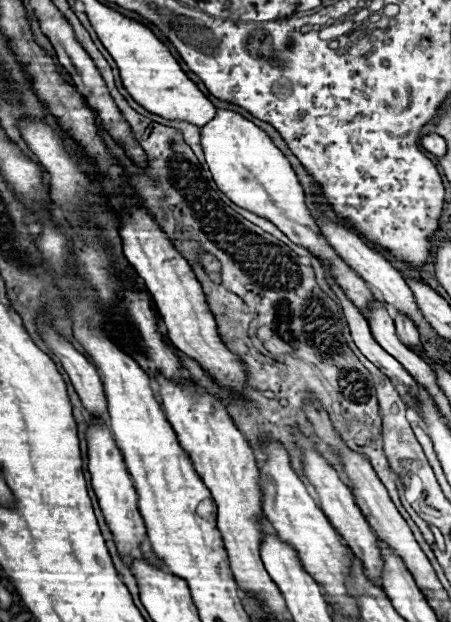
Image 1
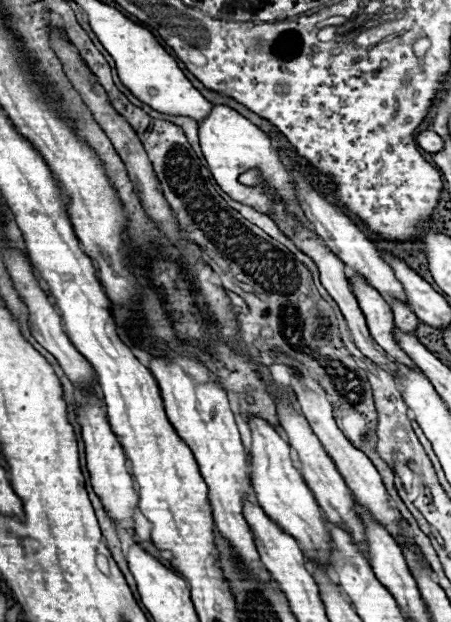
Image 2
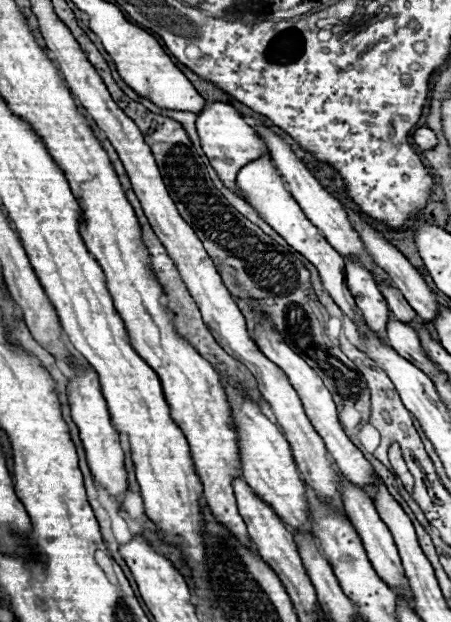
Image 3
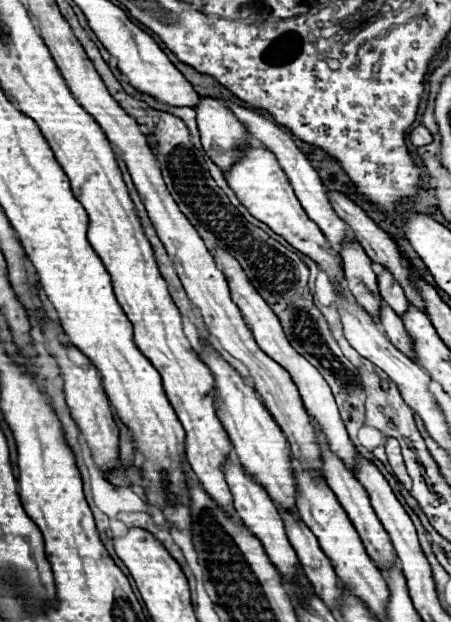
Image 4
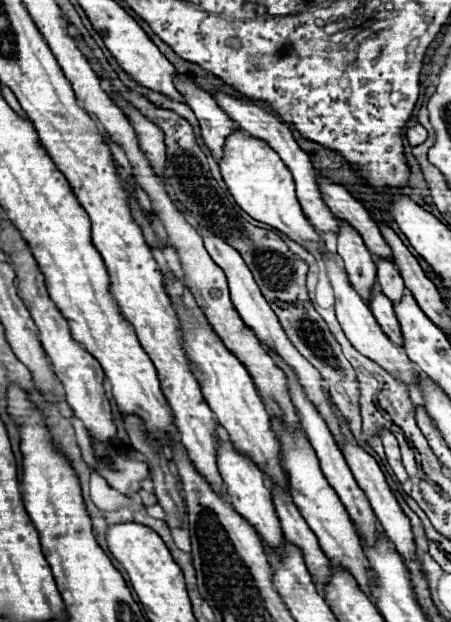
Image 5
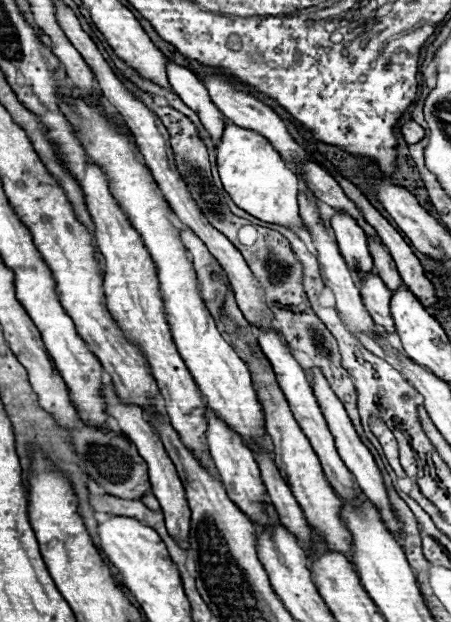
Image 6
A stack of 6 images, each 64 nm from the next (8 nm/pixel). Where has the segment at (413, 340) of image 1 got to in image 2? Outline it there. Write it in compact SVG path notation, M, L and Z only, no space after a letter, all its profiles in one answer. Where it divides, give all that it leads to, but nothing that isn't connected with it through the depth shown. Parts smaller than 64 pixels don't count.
M392 300L392 312L394 312L394 324L398 328L402 328L404 332L416 332L418 326L418 318L412 312L412 308L408 308L404 302L400 300Z

